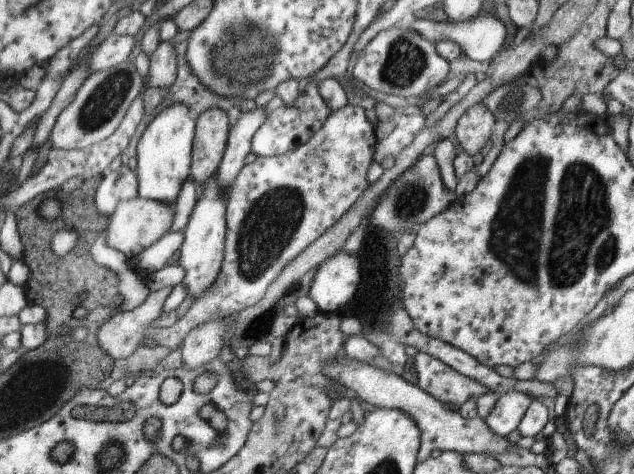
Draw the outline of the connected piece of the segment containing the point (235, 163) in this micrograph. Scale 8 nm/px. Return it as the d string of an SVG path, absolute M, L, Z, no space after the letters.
M265 107L241 112L237 122L230 125L225 152L218 166L218 183L229 192L235 177L245 166L247 155L252 152L252 138L256 130L265 122Z

